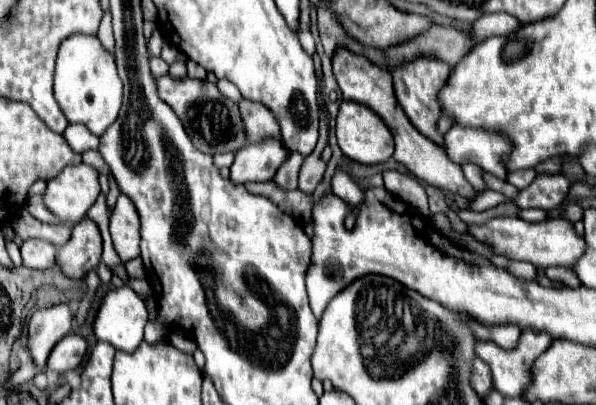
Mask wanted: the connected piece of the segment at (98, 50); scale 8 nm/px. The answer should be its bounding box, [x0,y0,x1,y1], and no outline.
[53,35,122,137]

